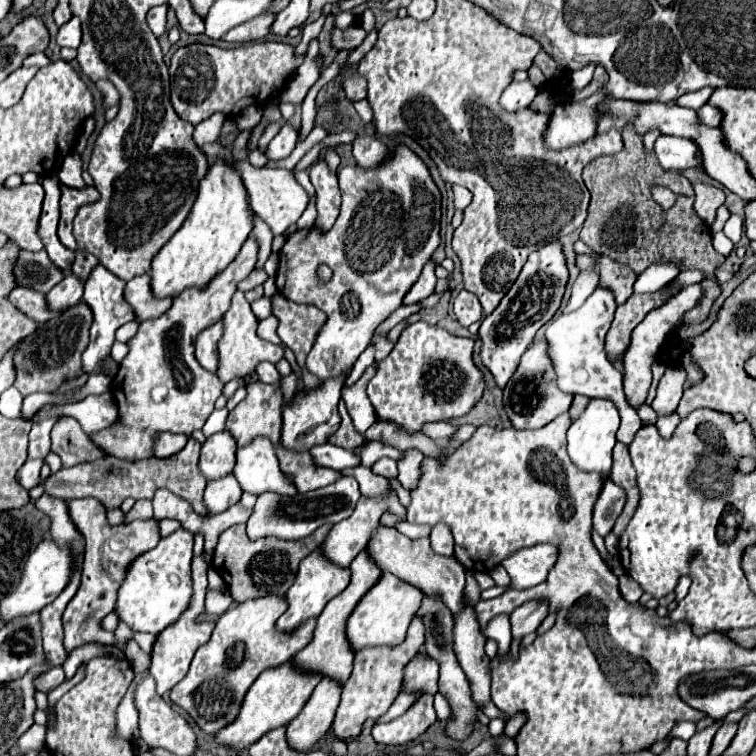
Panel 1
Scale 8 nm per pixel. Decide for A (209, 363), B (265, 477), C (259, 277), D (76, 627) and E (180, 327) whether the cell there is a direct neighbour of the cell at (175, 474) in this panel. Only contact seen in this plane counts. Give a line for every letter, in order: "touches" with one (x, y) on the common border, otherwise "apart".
A: apart
B: apart
C: apart
D: touches (95, 499)
E: touches (128, 459)

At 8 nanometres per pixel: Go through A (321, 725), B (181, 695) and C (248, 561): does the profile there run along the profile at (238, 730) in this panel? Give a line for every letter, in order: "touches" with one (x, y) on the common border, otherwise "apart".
A: touches (305, 702)
B: touches (247, 692)
C: apart

